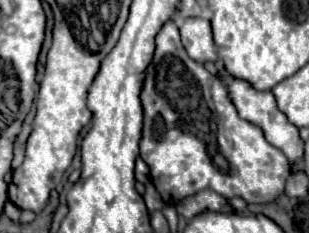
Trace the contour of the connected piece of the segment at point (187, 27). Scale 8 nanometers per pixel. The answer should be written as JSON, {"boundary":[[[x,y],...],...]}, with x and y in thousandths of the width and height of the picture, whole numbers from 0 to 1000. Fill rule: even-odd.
{"boundary":[[[595,77],[583,103],[589,189],[615,249],[634,266],[699,266],[699,197],[686,172],[680,94],[660,77]]]}

